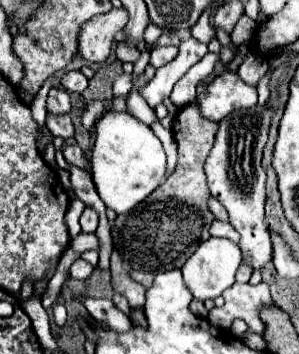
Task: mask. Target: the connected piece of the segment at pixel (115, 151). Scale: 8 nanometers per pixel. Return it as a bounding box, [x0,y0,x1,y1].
[90,111,166,213]

